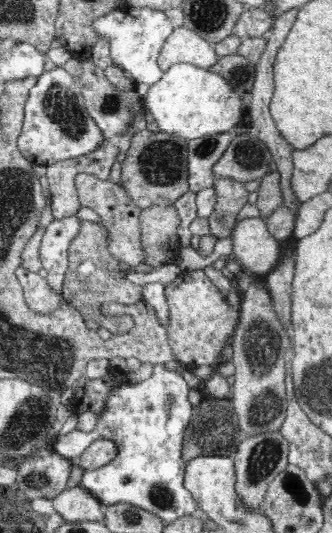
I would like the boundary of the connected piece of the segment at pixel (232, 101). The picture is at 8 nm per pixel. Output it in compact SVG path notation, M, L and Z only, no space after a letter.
M175 63L162 71L160 77L160 81L150 85L142 97L146 111L154 117L160 131L189 140L228 132L231 127L236 129L248 123L244 121L243 97L236 94L220 74L188 63Z

